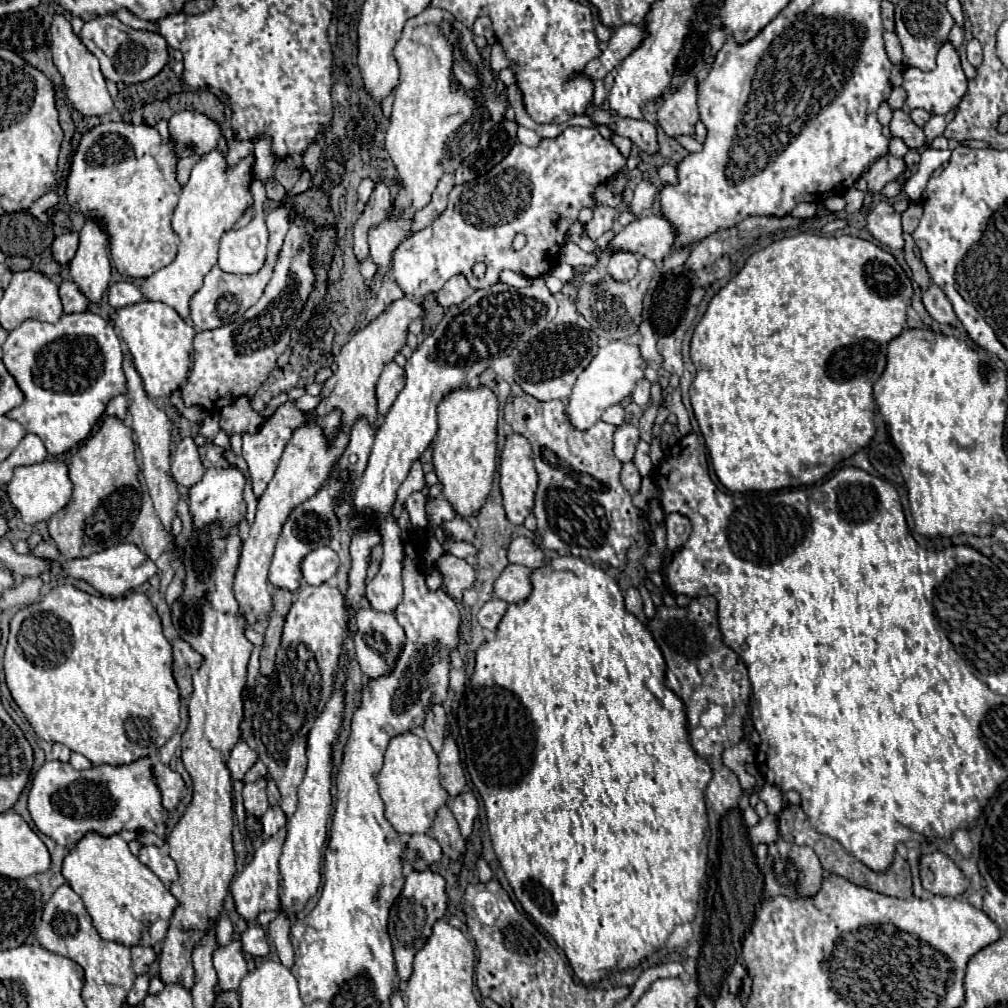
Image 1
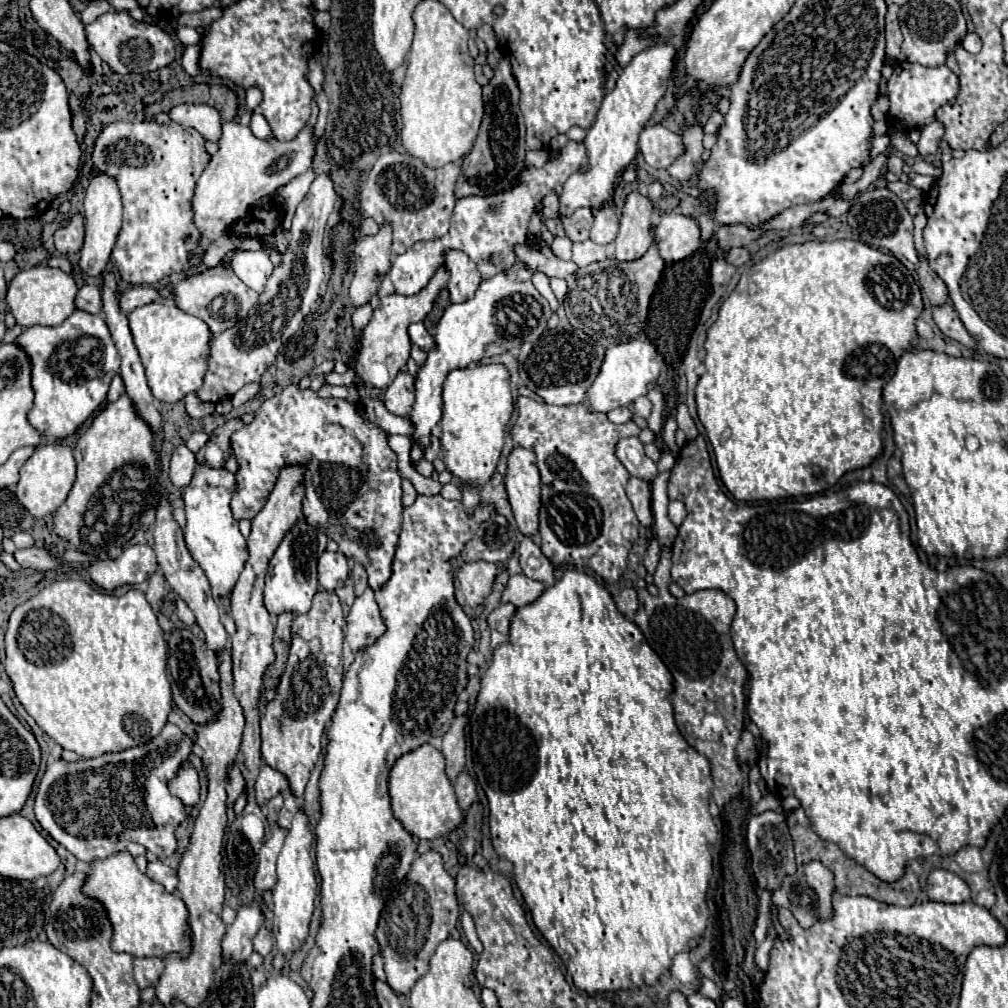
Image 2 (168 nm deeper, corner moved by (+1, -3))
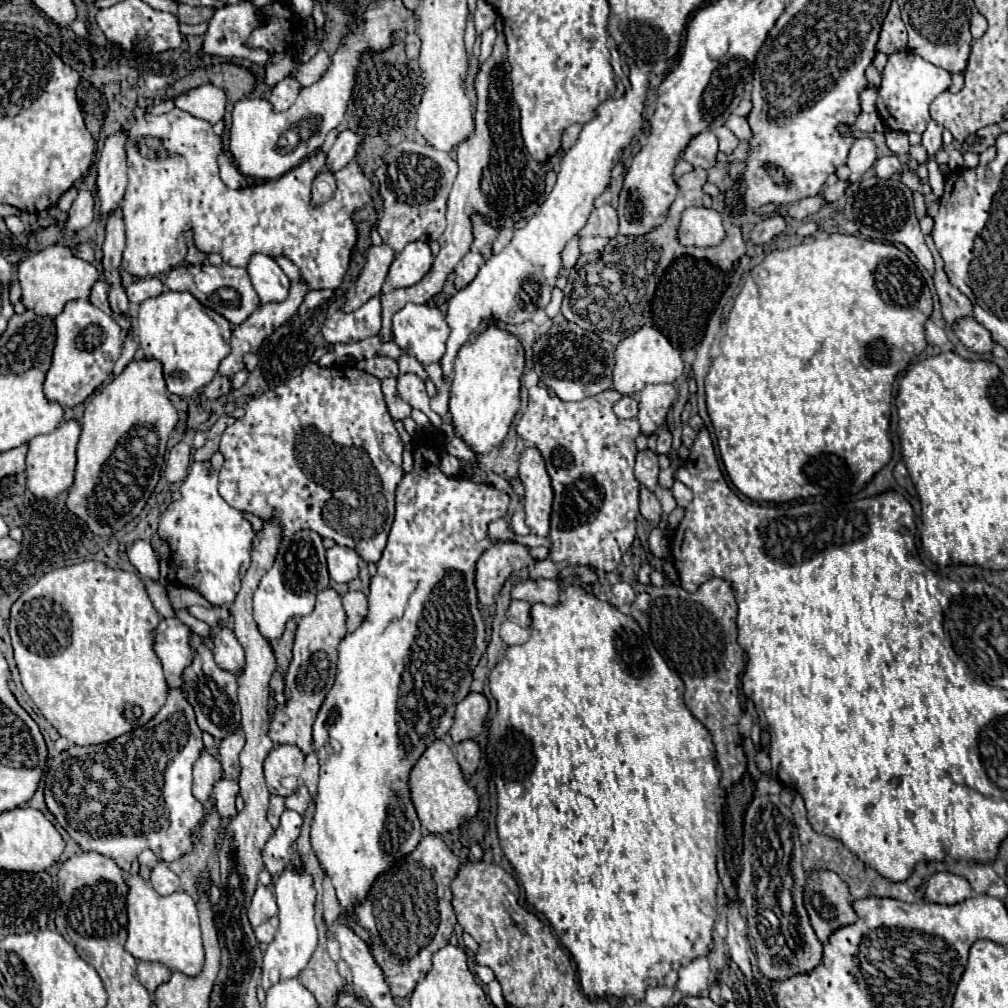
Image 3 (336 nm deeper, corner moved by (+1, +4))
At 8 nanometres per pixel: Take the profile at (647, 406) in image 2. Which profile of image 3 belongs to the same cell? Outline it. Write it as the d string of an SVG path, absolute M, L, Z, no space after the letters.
M648 385L640 393L640 413L638 421L642 427L642 433L650 435L660 425L664 425L666 413L676 397L676 389L672 385Z

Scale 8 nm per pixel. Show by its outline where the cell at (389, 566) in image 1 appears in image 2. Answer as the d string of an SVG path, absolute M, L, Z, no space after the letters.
M298 384L286 386L282 392L264 400L264 404L254 412L254 420L232 434L232 456L238 460L236 490L232 492L230 508L236 520L252 520L266 504L278 474L286 466L304 466L306 496L302 500L304 520L324 532L328 538L336 540L340 552L346 558L360 562L368 574L368 584L378 590L386 578L390 578L390 562L398 544L398 534L402 526L402 476L398 474L398 456L388 446L388 434L362 418L360 408L342 398L320 398L314 390L300 390Z

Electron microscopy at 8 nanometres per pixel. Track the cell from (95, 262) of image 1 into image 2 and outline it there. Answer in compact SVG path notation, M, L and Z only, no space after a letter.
M96 174L90 180L90 186L86 190L84 198L84 220L86 220L86 240L80 250L80 268L88 276L102 276L110 258L110 252L114 248L120 224L122 224L122 202L120 202L120 190L116 180L110 174Z

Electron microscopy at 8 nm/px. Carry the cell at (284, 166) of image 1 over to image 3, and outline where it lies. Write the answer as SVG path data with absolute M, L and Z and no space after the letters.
M204 261L200 265L190 265L190 263L178 265L168 273L166 287L170 291L176 291L176 293L194 295L204 307L216 311L218 315L228 319L232 325L240 325L242 321L246 321L248 315L260 305L258 293L254 291L246 269L244 267L234 267L234 265L228 265L228 263L222 263L218 267L210 265L208 261Z

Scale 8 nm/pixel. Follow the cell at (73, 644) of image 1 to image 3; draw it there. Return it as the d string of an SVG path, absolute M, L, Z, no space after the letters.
M84 561L72 567L64 567L64 569L56 569L46 573L42 579L38 579L36 585L32 585L28 591L24 591L18 601L12 605L12 615L10 615L10 623L8 623L8 631L12 637L12 647L14 647L14 661L16 667L20 671L20 679L22 685L26 689L26 693L30 695L30 699L36 703L36 707L42 711L44 719L48 723L52 723L52 727L56 727L56 731L66 737L72 745L98 745L98 743L108 743L132 729L138 729L142 725L146 725L166 703L166 695L168 695L168 685L164 679L164 671L162 671L162 663L154 651L154 631L160 623L160 615L154 609L146 587L142 583L142 579L136 573L128 573L128 571L114 571L108 569L104 563L96 563L96 561Z

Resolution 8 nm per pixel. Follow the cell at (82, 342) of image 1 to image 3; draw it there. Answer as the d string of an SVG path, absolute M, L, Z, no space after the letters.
M84 299L66 303L64 311L54 319L54 327L56 343L52 365L44 381L44 393L50 401L60 403L64 409L72 409L106 381L122 351L122 329L110 315Z

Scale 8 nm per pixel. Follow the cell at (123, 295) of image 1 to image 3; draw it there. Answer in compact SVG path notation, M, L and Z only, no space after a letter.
M146 277L146 279L138 279L134 283L130 283L126 287L126 295L128 295L128 301L132 305L140 305L142 301L150 299L150 297L156 297L164 291L164 285L160 283L160 279L156 277Z

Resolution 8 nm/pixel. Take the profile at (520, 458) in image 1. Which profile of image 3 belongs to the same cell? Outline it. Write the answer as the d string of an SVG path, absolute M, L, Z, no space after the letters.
M528 447L522 451L518 459L518 479L524 485L526 525L532 533L546 537L550 529L552 487L544 467L544 459L538 449Z

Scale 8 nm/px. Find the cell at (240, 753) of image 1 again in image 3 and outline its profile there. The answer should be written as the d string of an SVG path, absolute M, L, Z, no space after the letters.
M222 777L216 785L214 785L214 799L216 799L216 809L222 817L230 819L236 815L236 807L234 807L234 801L236 801L236 795L238 795L240 787L238 787L238 781L236 779L228 779L228 777Z

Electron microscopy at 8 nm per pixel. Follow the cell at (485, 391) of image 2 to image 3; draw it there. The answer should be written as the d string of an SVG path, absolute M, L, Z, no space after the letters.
M488 327L476 341L466 343L458 351L450 387L450 415L454 431L476 455L486 455L502 445L510 423L520 409L522 369L524 349L520 341L496 327Z

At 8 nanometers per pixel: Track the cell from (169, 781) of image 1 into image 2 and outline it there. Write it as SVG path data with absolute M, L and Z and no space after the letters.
M182 768L178 776L170 782L170 790L178 796L186 806L196 806L200 800L200 782L196 768Z

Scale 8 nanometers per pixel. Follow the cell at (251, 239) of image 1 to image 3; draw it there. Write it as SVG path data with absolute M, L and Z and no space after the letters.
M254 253L248 261L248 275L262 301L284 301L288 295L290 279L278 267L278 263L262 253Z

